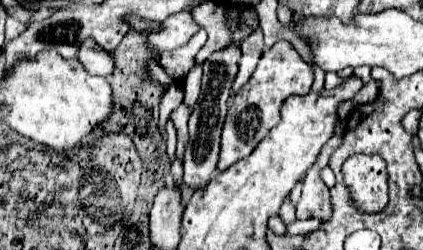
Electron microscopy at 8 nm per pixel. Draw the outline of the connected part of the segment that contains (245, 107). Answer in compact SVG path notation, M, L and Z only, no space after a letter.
M288 40L276 42L270 50L266 50L252 74L252 78L238 90L232 108L228 110L228 118L222 130L222 150L218 170L226 170L236 160L246 158L258 142L280 122L282 102L292 94L308 94L312 86L312 70L296 52L296 48Z

